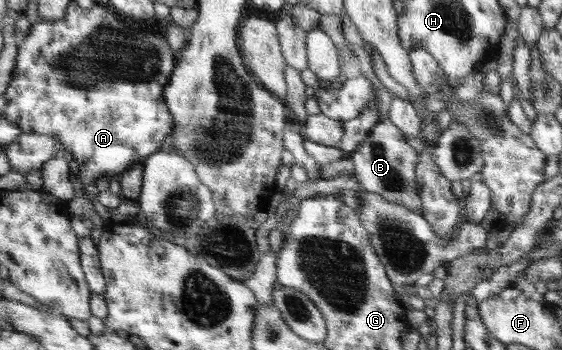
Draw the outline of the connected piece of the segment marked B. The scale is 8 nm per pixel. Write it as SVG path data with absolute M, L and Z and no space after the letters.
M379 121L374 125L369 136L349 157L353 160L351 176L357 179L363 189L420 213L420 197L416 190L418 153L407 144L402 131L391 121Z

